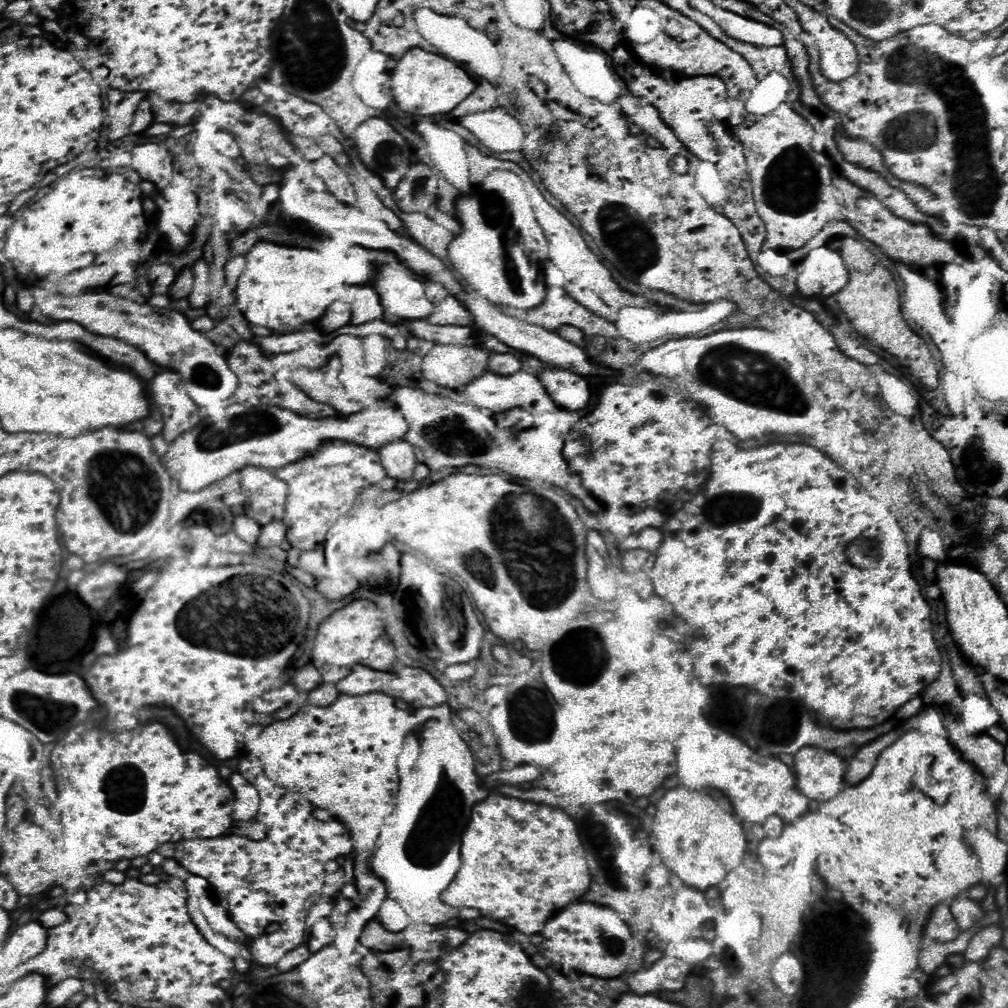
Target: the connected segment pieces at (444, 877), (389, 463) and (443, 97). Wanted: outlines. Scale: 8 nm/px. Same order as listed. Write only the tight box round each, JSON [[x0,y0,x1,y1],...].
[[370,721,490,925],[380,441,416,481],[390,47,476,117]]

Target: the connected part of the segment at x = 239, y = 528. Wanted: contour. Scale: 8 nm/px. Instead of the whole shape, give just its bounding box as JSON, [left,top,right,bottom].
[232,515,260,545]

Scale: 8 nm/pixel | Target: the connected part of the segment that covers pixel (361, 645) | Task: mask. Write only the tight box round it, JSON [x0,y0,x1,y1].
[312,599,394,683]

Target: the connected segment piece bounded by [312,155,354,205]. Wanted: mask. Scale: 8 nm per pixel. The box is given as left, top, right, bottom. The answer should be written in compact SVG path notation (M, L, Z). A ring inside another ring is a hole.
M322 155L320 159L312 161L312 169L326 183L328 191L336 195L338 201L354 205L354 187L350 183L350 177L342 167L336 165L330 155Z

